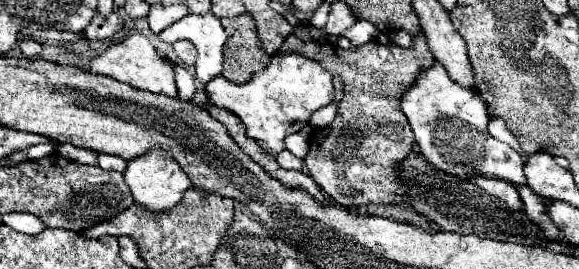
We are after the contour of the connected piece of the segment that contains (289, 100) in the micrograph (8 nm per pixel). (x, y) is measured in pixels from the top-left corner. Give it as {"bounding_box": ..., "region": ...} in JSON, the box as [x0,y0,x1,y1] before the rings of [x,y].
{"bounding_box":[205,50,335,152],"region":[[[289,50],[273,54],[271,62],[255,72],[247,84],[233,84],[219,74],[205,84],[205,92],[211,104],[239,116],[249,138],[263,142],[269,150],[281,152],[285,150],[285,136],[303,130],[315,110],[333,102],[335,88],[331,84],[331,74],[323,72],[315,60],[307,60],[307,56]]]}

